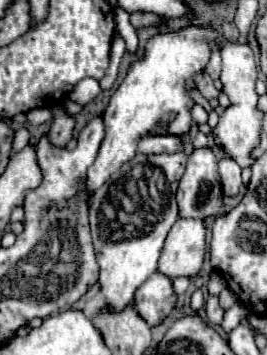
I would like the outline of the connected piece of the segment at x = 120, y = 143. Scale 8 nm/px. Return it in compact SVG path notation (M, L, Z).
M185 26L175 32L155 34L147 40L145 54L141 60L135 60L129 66L129 72L121 86L111 96L105 112L105 138L101 142L97 160L91 164L87 172L87 190L95 192L101 184L105 184L113 172L117 172L133 154L137 154L137 144L141 138L149 134L181 134L185 136L191 126L191 108L195 100L191 98L191 90L195 88L195 74L205 70L211 44L217 38L215 28L203 26Z

